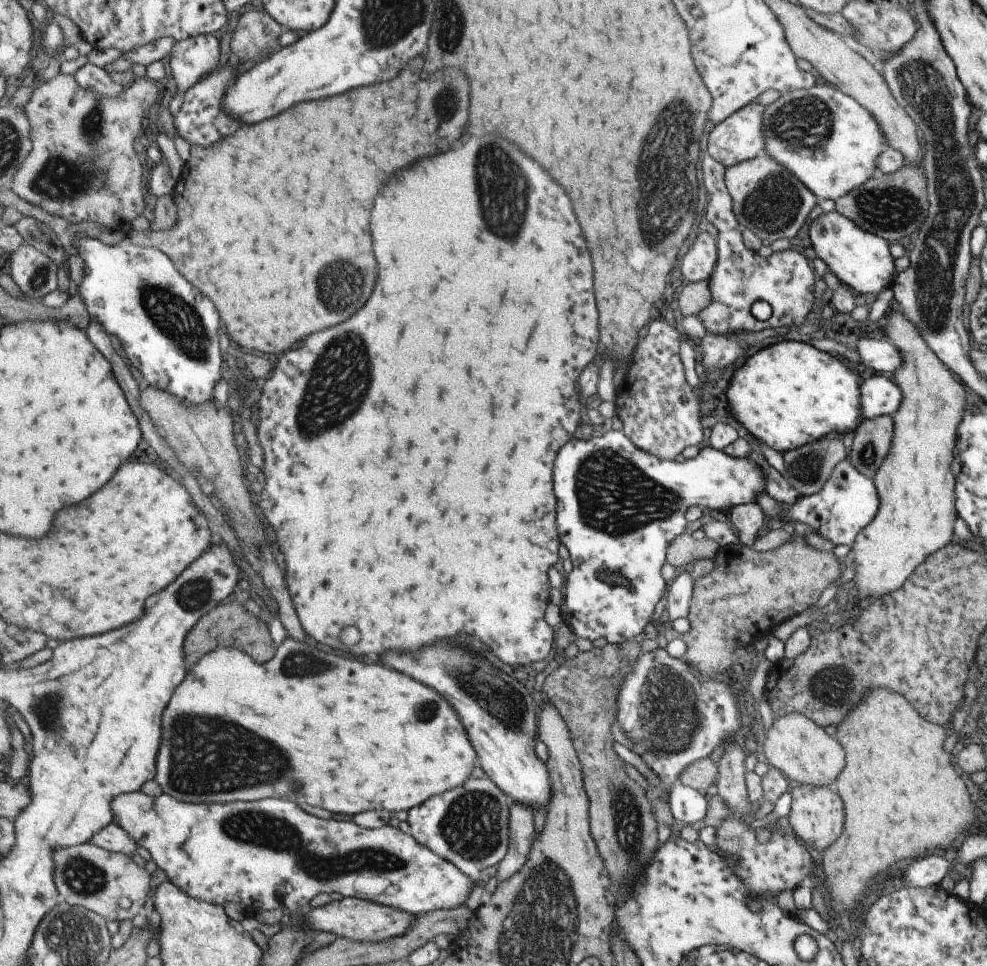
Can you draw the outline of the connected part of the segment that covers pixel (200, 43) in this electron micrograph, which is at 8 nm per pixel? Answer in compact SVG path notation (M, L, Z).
M199 35L180 40L169 56L173 94L167 100L173 128L185 93L210 73L221 68L221 42L217 35Z

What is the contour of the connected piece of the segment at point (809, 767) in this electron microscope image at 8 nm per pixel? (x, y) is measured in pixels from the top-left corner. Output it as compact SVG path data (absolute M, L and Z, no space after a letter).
M789 712L773 720L764 736L760 756L768 766L780 770L799 785L831 788L844 767L844 752L833 737L801 713Z

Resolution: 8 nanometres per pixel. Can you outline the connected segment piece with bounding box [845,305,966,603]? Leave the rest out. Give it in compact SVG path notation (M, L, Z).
M891 305L880 326L885 339L889 340L902 356L900 367L888 375L897 385L902 397L897 410L890 414L893 430L889 450L872 478L878 492L877 512L873 520L856 534L850 554L845 561L845 579L854 580L853 587L857 587L855 599L863 603L901 588L909 574L921 564L922 560L932 555L938 548L944 547L949 541L955 540L952 528L957 518L954 507L956 480L949 469L949 464L953 460L957 424L961 422L962 413L966 408L965 390L961 382L957 382L955 375L949 372L934 355L918 333L918 328L902 315L901 309Z

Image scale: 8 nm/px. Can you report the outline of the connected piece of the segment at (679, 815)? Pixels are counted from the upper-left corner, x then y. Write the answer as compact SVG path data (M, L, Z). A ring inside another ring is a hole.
M670 786L666 790L666 803L679 825L701 826L706 815L708 801L702 793L683 786Z

